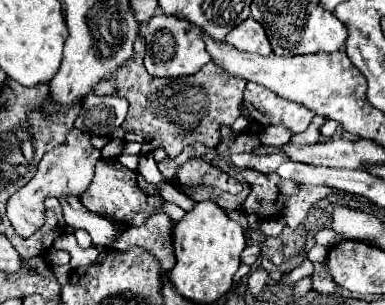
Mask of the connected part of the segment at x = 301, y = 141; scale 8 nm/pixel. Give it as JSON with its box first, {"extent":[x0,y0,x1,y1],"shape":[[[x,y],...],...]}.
{"extent":[289,115,327,145],"shape":[[[315,115],[313,121],[311,121],[311,125],[307,127],[307,131],[293,135],[289,143],[291,143],[291,145],[315,145],[315,143],[321,139],[321,127],[323,127],[325,121],[327,121],[327,117]]]}

